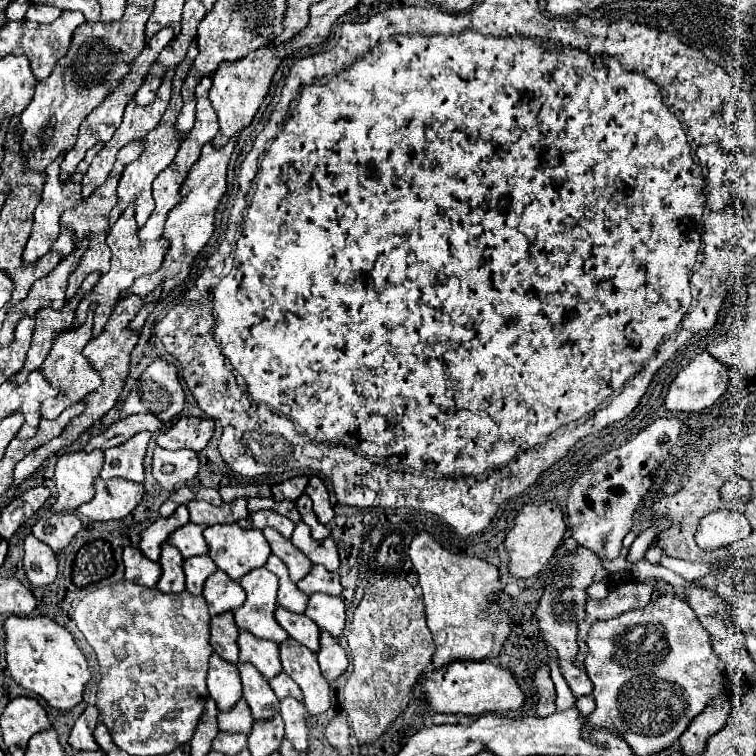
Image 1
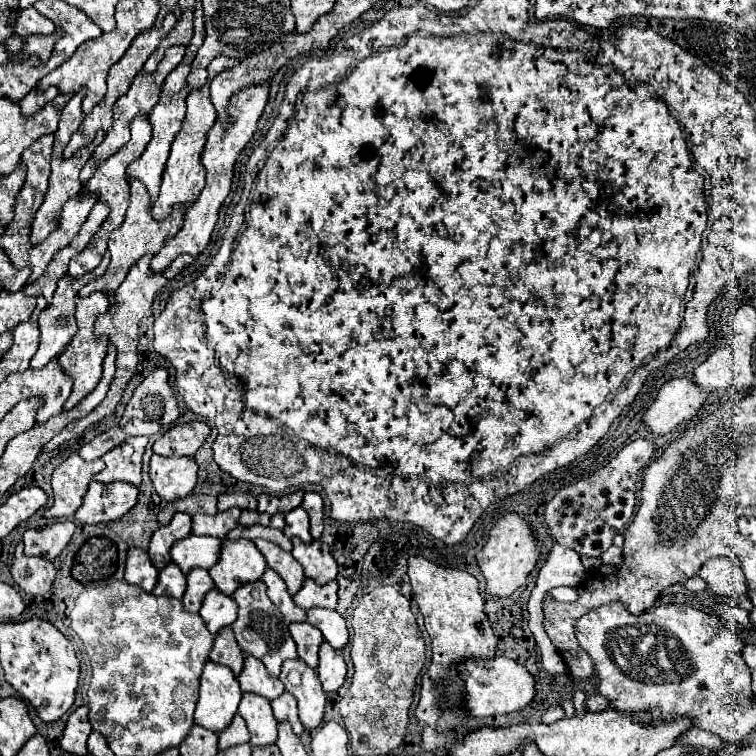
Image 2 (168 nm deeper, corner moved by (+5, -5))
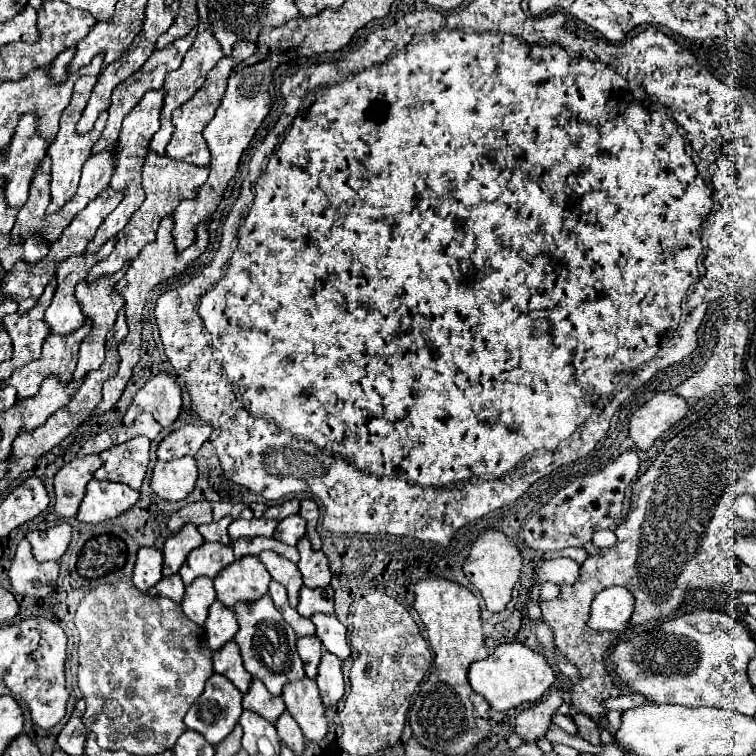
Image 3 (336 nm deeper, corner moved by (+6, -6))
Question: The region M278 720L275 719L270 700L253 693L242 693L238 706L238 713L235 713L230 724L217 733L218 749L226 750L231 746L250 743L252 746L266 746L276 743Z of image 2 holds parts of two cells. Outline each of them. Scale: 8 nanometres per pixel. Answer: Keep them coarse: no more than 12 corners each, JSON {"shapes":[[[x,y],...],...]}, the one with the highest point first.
{"shapes":[[[242,693],[238,713],[250,745],[276,743],[268,698]],[[235,713],[217,733],[218,749],[250,743],[245,720]]]}

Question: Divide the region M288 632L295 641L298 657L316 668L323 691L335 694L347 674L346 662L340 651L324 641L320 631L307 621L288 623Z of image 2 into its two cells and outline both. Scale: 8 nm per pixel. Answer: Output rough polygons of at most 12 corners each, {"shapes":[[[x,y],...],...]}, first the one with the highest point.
{"shapes":[[[309,622],[288,623],[298,657],[316,668],[324,638]],[[321,643],[316,671],[323,691],[335,694],[347,666],[340,651]]]}

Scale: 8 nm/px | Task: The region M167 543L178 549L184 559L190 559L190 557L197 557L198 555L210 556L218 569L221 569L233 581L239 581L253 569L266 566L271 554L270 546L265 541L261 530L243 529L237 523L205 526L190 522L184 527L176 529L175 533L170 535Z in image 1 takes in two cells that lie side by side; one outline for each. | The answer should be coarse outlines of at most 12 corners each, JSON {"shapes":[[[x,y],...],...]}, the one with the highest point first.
{"shapes":[[[205,525],[176,529],[167,543],[184,559],[207,555]],[[206,526],[208,556],[233,581],[266,566],[261,530]]]}

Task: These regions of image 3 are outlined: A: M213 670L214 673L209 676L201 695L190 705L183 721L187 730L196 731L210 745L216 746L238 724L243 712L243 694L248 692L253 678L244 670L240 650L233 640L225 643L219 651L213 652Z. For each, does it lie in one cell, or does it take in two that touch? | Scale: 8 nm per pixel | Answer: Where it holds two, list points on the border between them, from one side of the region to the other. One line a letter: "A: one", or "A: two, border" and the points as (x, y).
A: two, border (214, 673), (223, 674), (242, 694)

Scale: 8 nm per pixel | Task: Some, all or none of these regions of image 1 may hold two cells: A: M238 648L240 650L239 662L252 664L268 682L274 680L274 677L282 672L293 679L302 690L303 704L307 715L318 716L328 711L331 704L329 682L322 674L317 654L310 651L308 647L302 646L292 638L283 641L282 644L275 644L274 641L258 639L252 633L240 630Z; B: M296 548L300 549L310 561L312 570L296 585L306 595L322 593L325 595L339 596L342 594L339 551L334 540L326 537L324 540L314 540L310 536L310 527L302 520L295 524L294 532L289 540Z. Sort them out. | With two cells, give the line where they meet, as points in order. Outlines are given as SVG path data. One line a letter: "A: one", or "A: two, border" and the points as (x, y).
A: two, border (279, 644), (278, 653), (283, 671)
B: two, border (313, 565), (320, 564), (329, 570), (338, 572)

